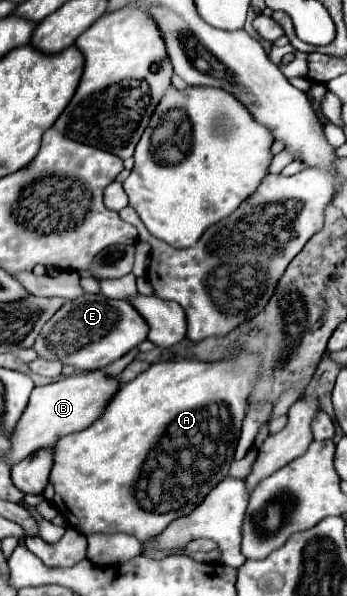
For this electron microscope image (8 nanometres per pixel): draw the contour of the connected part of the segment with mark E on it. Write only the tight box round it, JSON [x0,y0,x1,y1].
[33,295,147,371]

